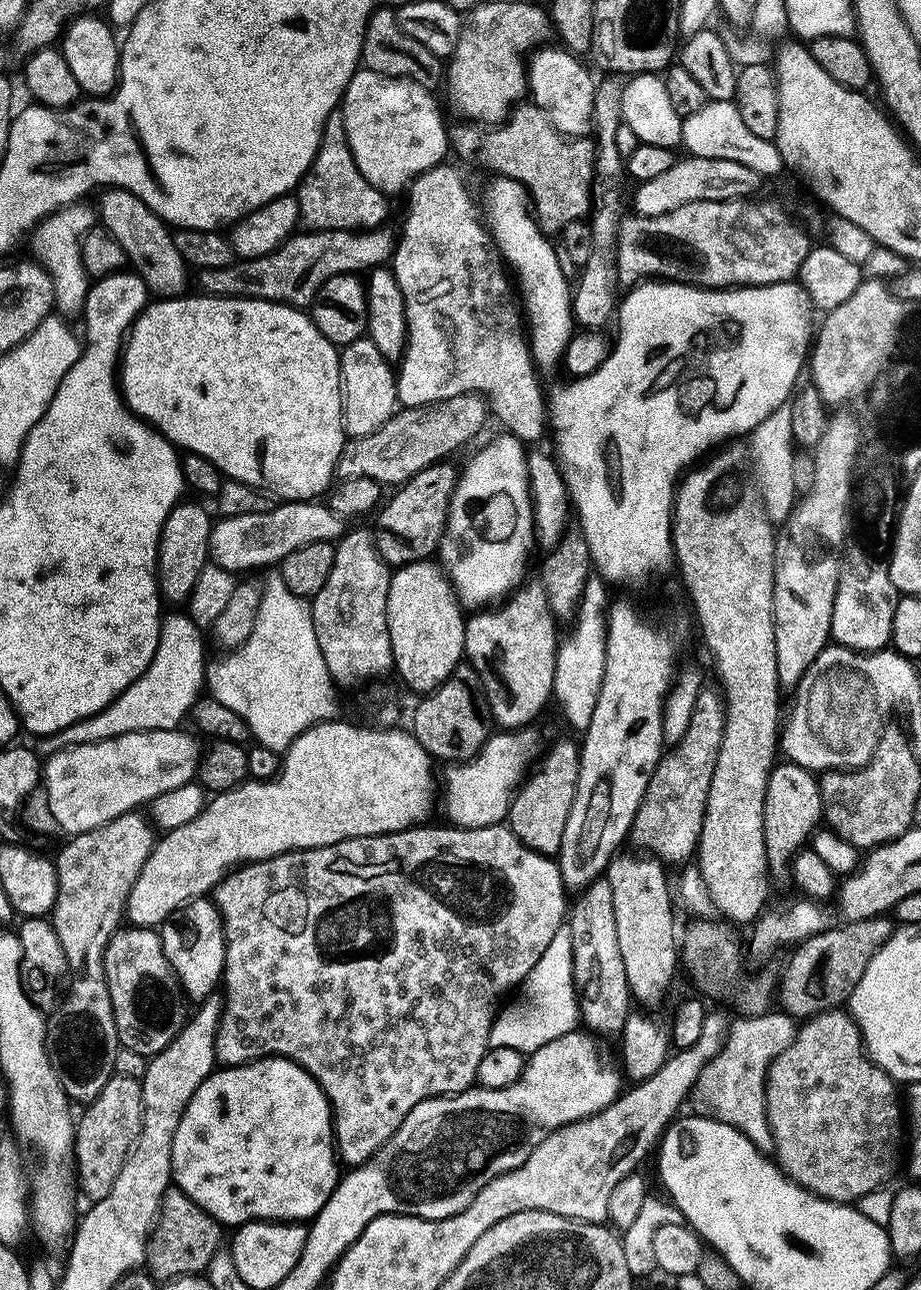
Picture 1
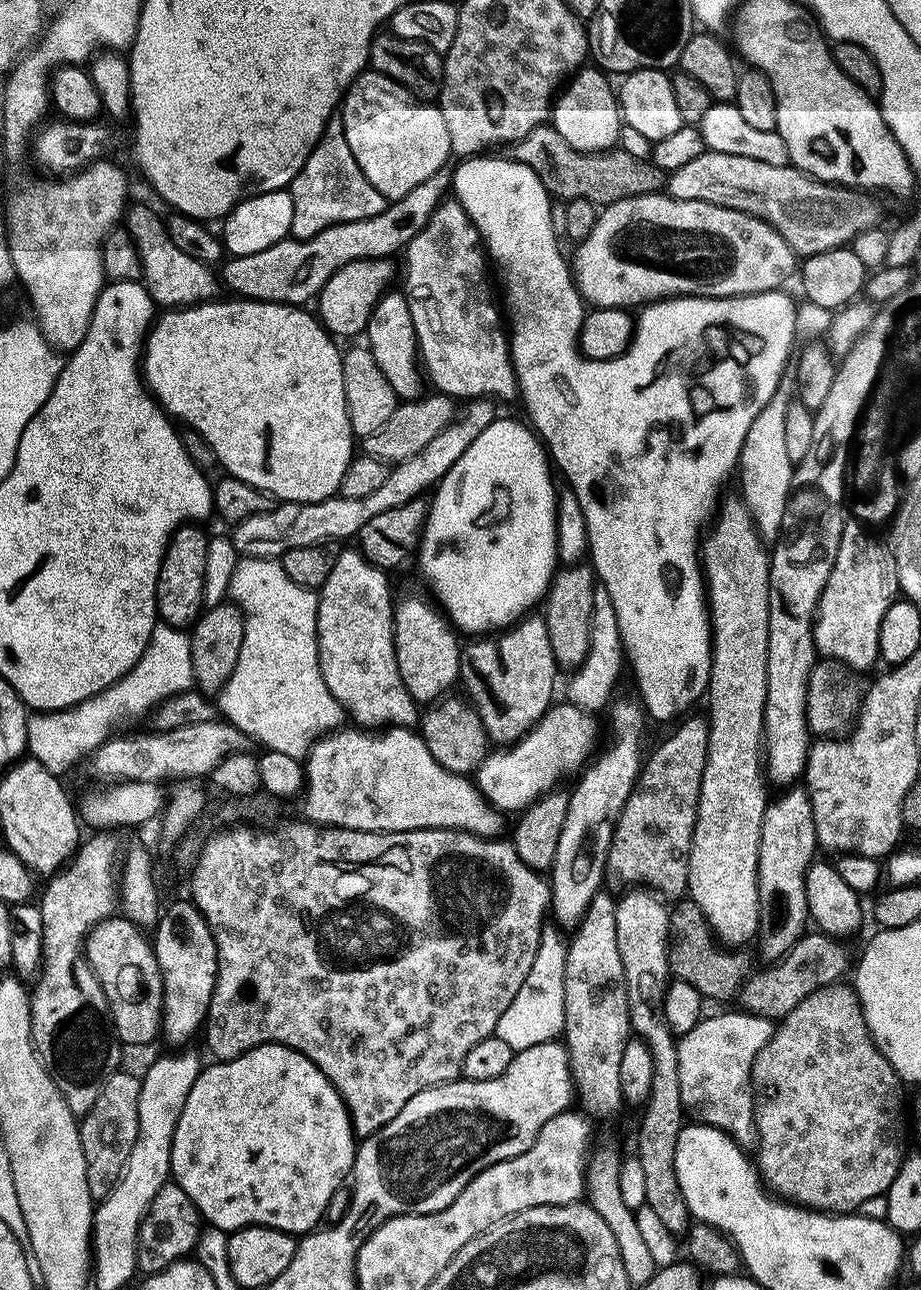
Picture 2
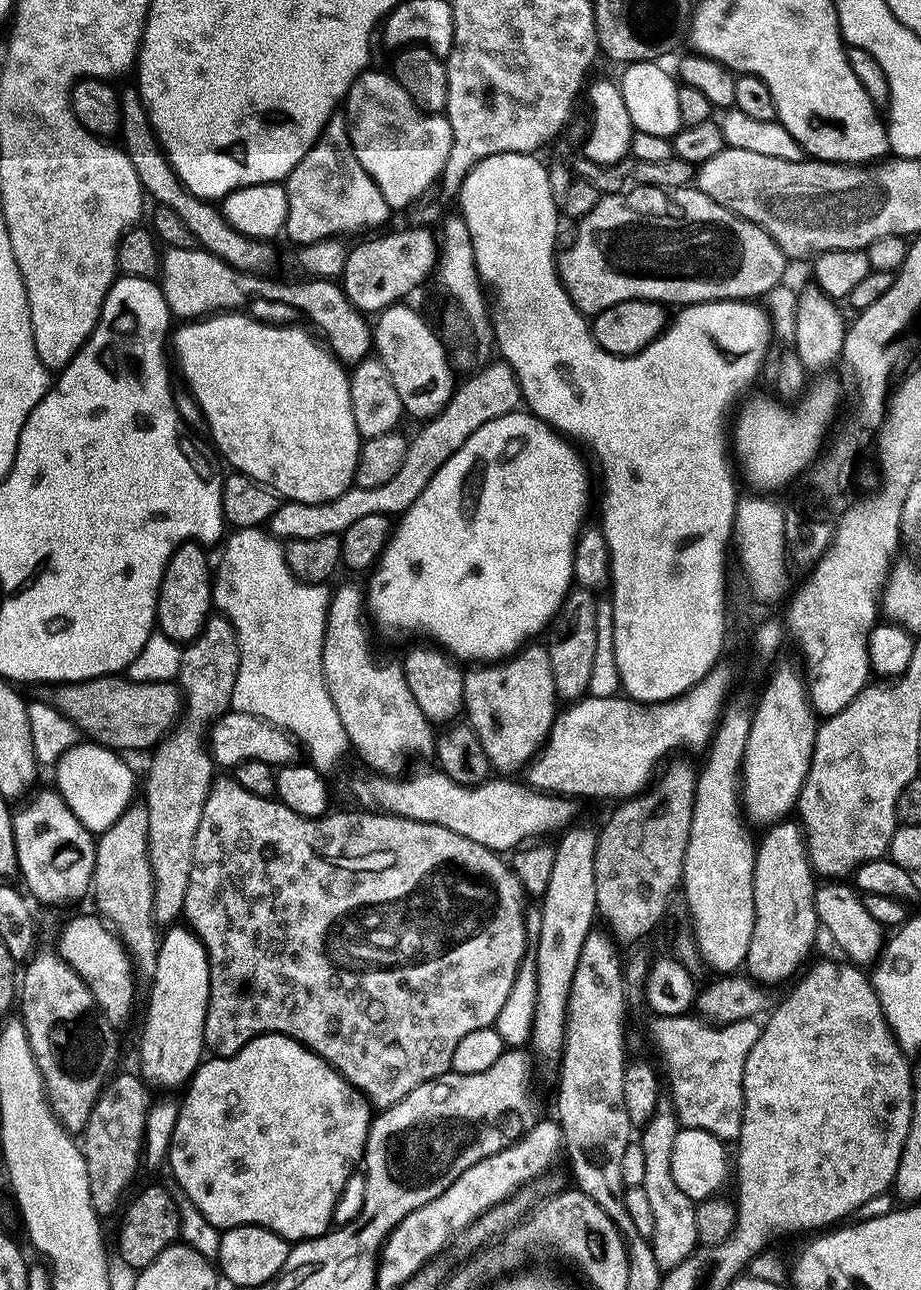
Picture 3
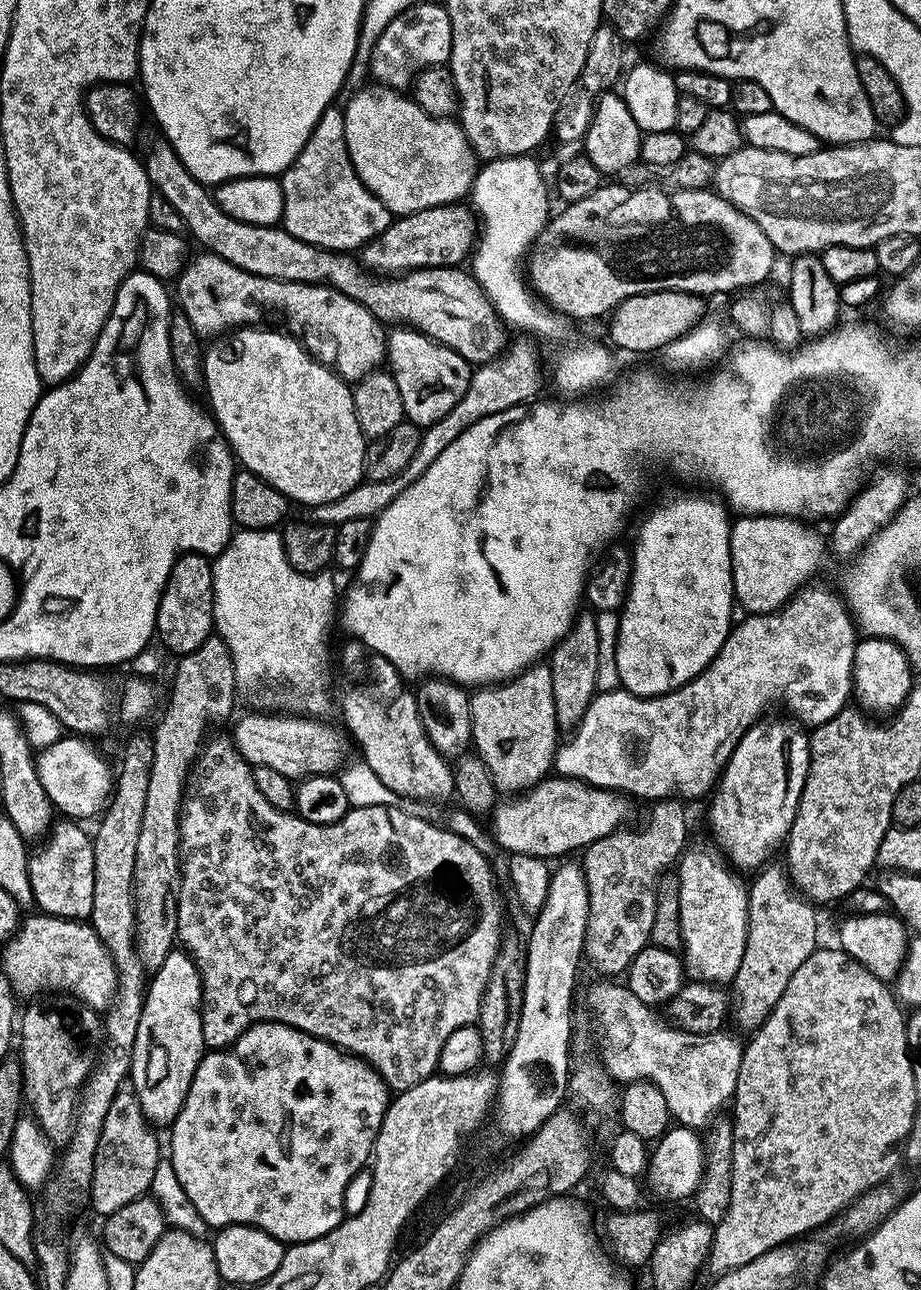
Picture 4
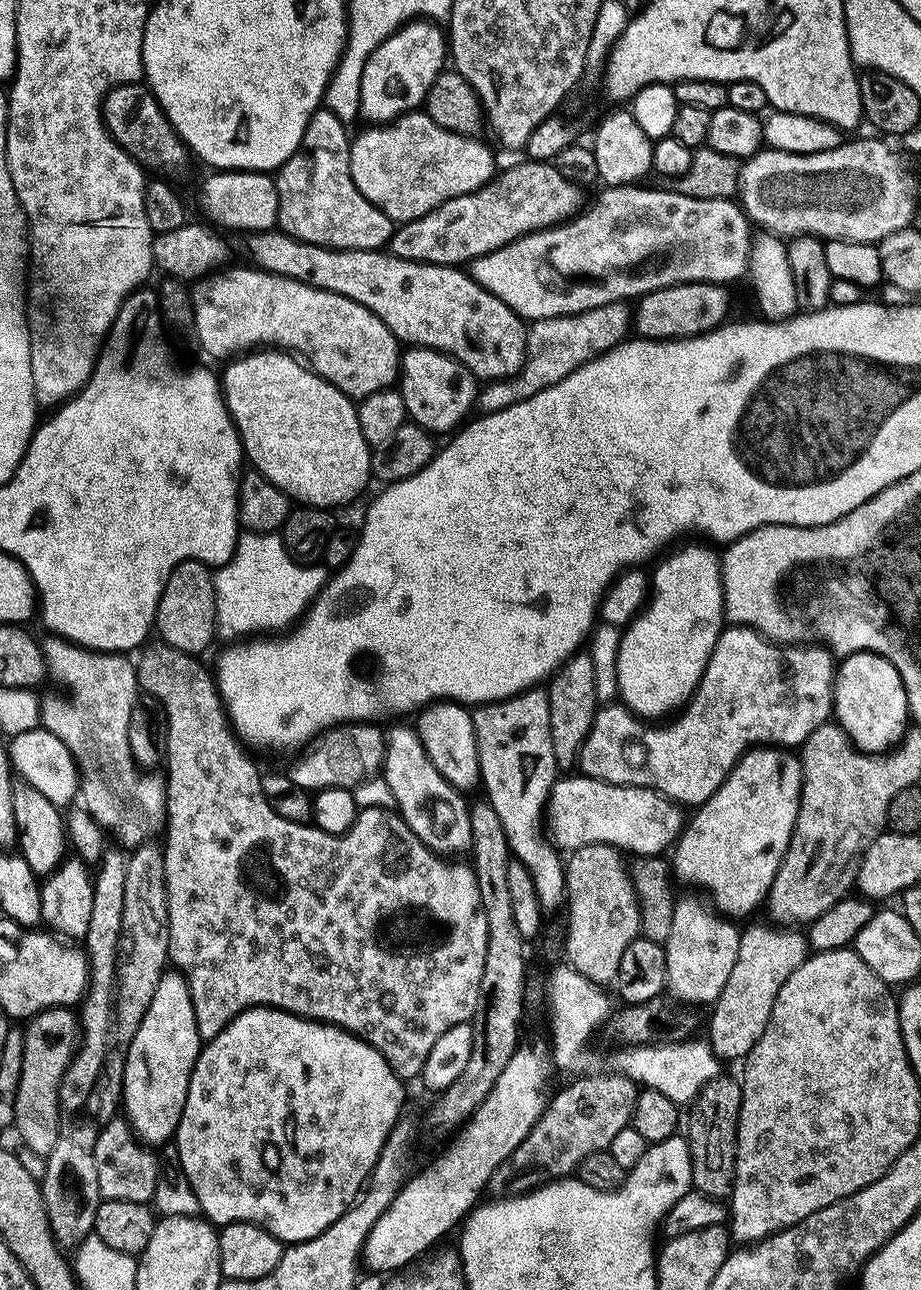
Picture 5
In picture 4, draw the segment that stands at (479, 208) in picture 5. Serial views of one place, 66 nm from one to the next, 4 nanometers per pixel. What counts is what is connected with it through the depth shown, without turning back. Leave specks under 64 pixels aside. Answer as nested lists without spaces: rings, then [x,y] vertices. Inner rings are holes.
[[[449,206],[399,217],[382,235],[364,245],[363,267],[369,273],[394,278],[399,274],[418,272],[421,268],[451,268],[459,265],[459,260],[473,251],[478,240],[477,221],[473,213],[465,208]]]

